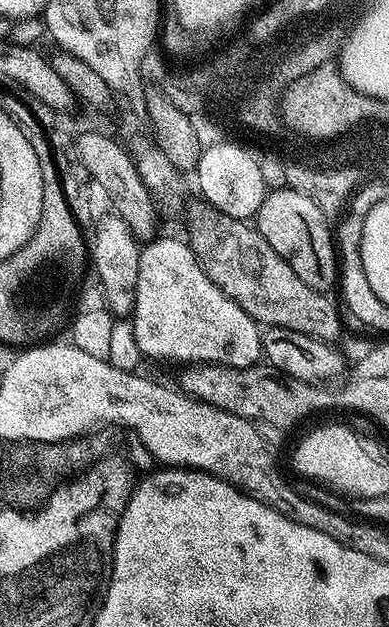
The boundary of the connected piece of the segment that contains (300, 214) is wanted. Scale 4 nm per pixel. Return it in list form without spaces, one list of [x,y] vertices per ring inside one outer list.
[[[286,188],[270,191],[255,213],[253,225],[269,248],[273,248],[273,252],[277,252],[277,256],[281,256],[281,260],[285,260],[285,264],[289,264],[309,288],[327,292],[330,286],[332,289],[336,285],[337,246],[333,241],[333,230],[327,227],[330,226],[328,218],[313,200],[309,200],[309,196],[301,196],[301,192]]]

